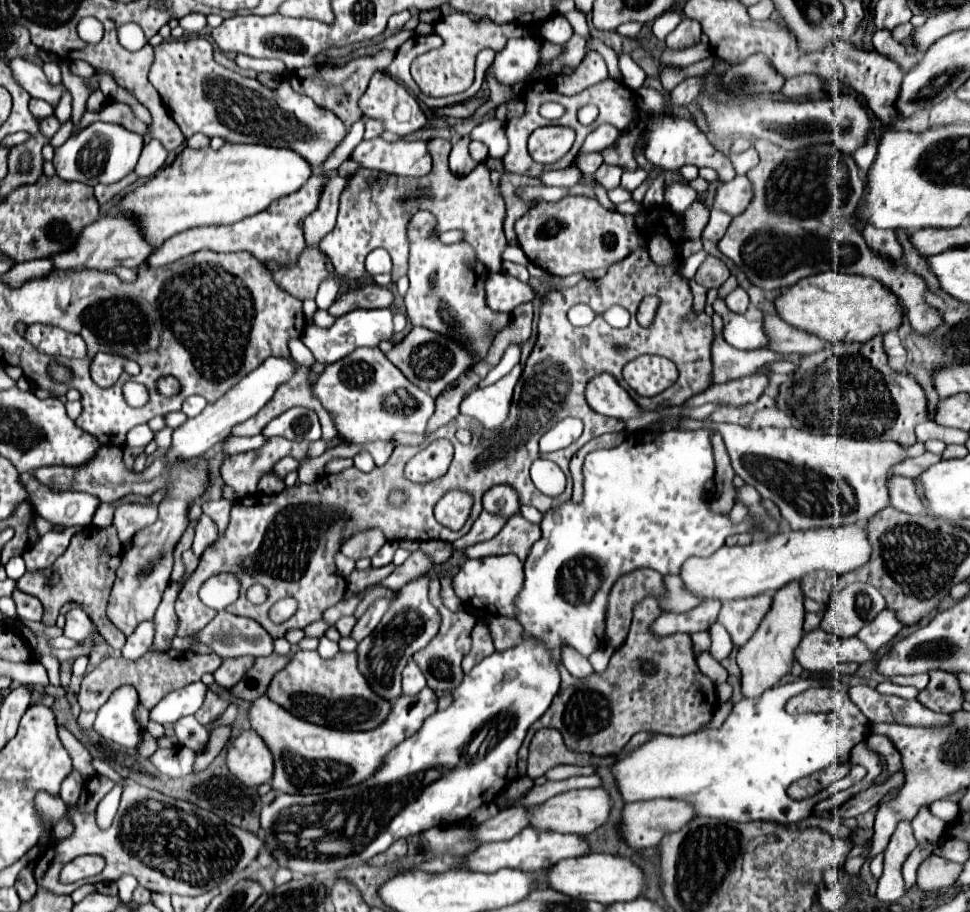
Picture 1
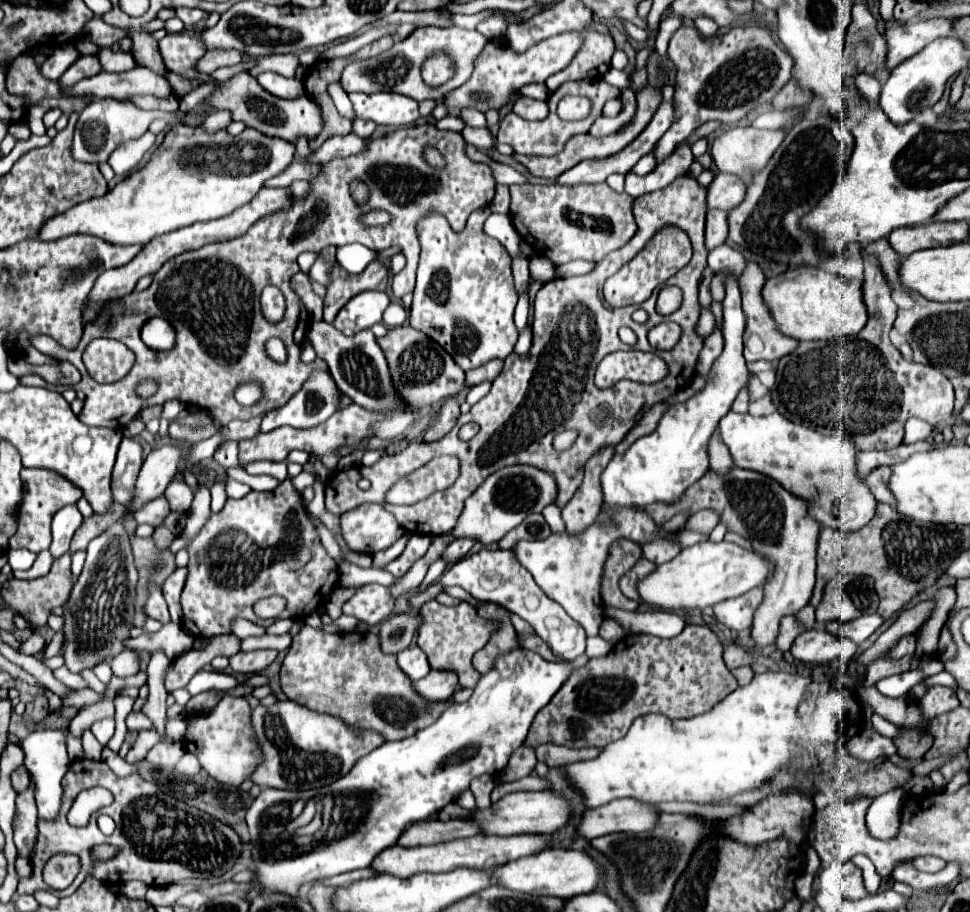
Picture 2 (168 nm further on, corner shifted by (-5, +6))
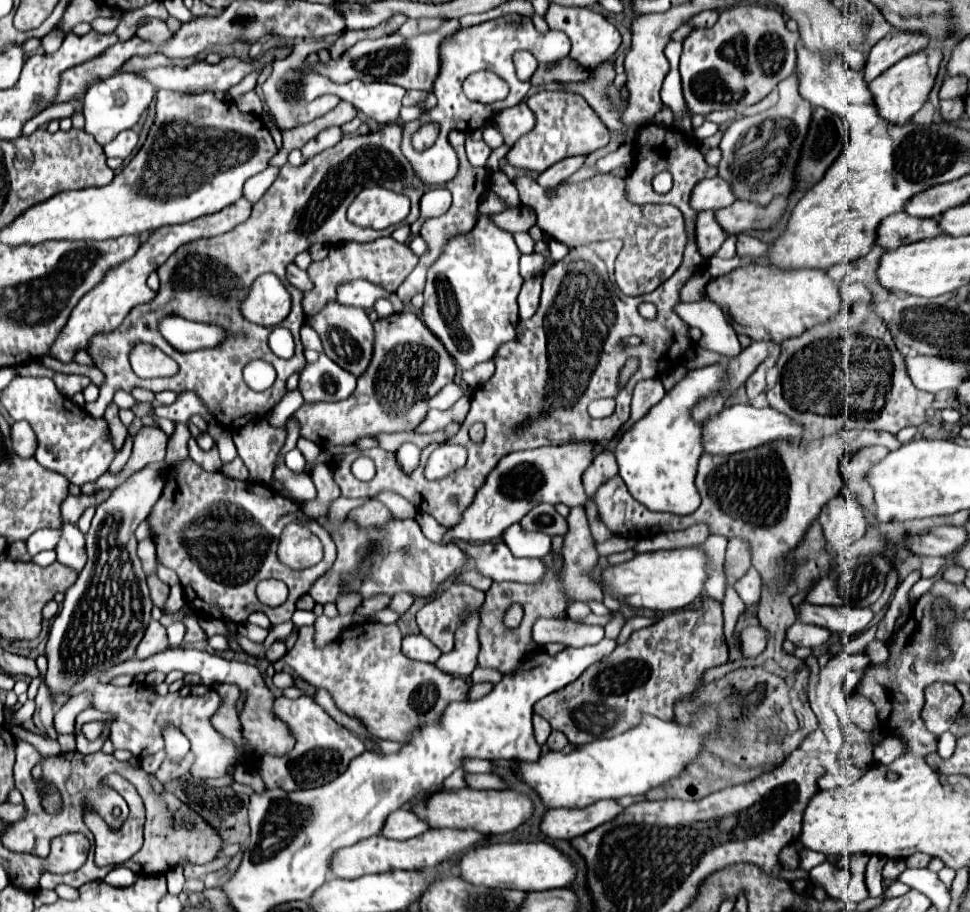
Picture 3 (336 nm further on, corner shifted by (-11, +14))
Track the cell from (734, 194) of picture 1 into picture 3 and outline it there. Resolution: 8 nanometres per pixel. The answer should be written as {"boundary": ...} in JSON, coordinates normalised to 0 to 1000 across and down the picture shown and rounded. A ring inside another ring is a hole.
{"boundary":[[[735,194],[735,196],[725,196],[721,203],[716,203],[712,212],[712,227],[716,231],[739,231],[749,225],[758,223],[758,212],[752,198],[745,194]]]}

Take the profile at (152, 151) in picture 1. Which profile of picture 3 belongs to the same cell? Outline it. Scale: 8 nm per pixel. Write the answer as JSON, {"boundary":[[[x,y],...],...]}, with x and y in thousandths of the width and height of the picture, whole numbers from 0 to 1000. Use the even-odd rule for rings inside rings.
{"boundary":[[[131,141],[127,146],[123,146],[114,157],[110,157],[106,163],[108,163],[108,170],[110,172],[133,172],[137,168],[137,163],[141,161],[141,155],[143,155],[143,148],[137,144],[137,141]]]}

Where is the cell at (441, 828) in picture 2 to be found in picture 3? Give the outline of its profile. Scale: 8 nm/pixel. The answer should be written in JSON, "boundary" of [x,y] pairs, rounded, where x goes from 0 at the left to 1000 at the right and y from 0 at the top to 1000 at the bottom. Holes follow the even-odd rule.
{"boundary":[[[411,887],[399,896],[399,905],[395,907],[395,916],[401,920],[418,922],[442,911],[444,905],[438,898],[432,898],[424,887]]]}

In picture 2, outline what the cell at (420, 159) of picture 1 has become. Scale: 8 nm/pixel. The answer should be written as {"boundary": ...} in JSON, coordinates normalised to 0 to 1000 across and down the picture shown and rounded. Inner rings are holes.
{"boundary":[[[364,146],[360,148],[347,148],[347,150],[339,150],[329,163],[321,166],[319,177],[321,179],[337,179],[343,172],[360,172],[364,168],[372,168],[378,161],[380,152],[372,152]]]}

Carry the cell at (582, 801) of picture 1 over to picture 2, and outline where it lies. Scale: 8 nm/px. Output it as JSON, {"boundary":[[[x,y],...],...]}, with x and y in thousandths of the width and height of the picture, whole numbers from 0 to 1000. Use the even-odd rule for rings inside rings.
{"boundary":[[[554,867],[554,870],[525,870],[521,874],[516,874],[516,878],[506,880],[506,885],[502,887],[488,887],[484,900],[492,900],[492,905],[496,905],[496,909],[500,909],[500,916],[537,916],[537,913],[545,913],[545,916],[560,916],[560,913],[570,913],[572,909],[576,909],[578,905],[585,902],[589,887],[585,883],[582,876],[574,874],[568,867]]]}

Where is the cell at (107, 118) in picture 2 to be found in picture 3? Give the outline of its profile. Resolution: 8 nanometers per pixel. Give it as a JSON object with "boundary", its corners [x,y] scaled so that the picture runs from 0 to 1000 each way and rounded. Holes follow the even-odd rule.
{"boundary":[[[123,80],[94,93],[86,109],[88,144],[96,148],[102,159],[110,159],[121,150],[121,146],[125,146],[127,141],[135,141],[145,130],[145,126],[154,120],[158,104],[158,95],[152,93],[152,89],[147,89],[141,80]]]}

